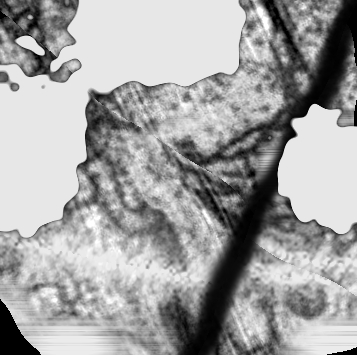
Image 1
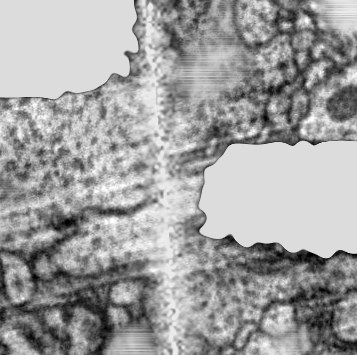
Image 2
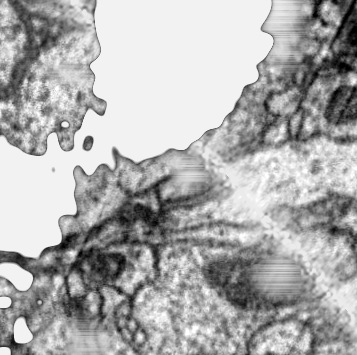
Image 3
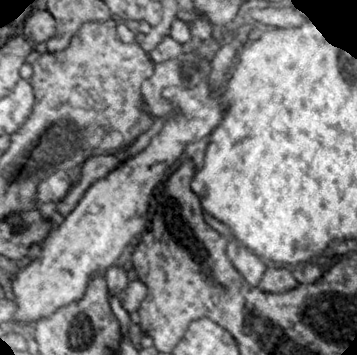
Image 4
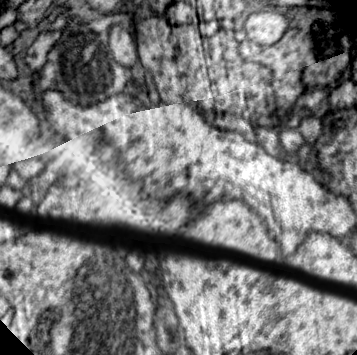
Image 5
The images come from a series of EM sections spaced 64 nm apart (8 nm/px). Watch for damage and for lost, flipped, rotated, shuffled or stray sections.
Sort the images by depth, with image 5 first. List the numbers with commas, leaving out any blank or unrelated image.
5, 2, 1, 4, 3

